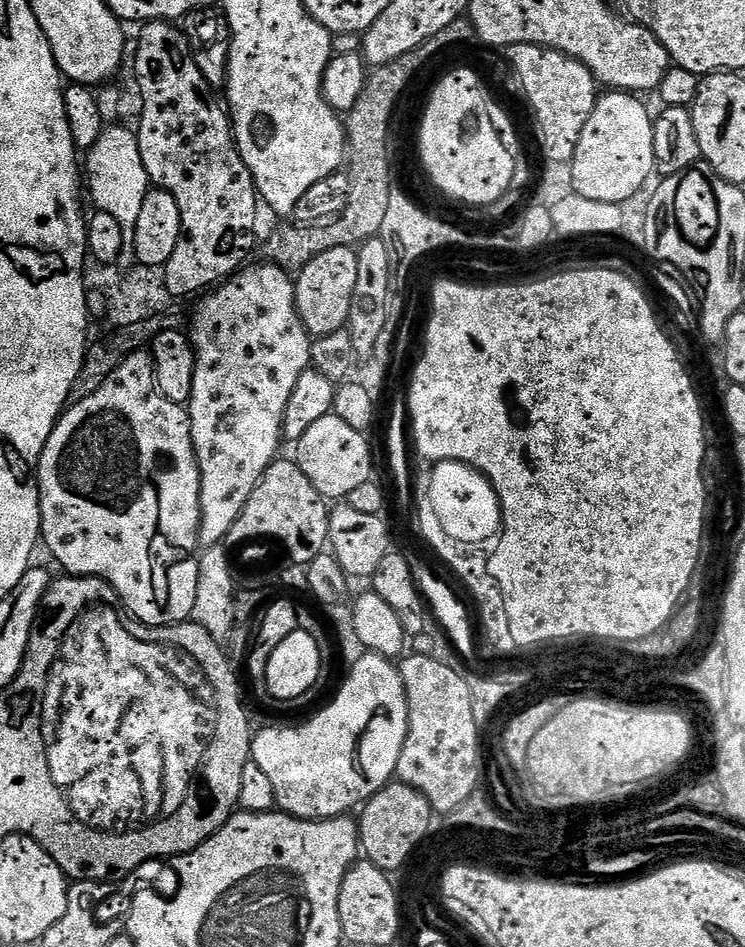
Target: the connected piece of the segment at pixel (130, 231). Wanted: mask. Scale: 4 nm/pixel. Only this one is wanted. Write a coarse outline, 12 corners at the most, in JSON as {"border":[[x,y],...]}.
{"border":[[105,127],[86,192],[132,237],[150,191],[140,141]]}

